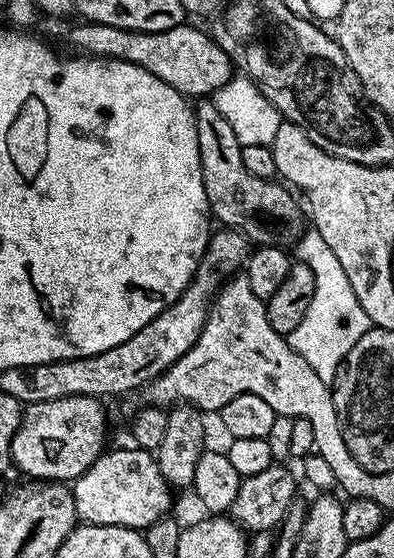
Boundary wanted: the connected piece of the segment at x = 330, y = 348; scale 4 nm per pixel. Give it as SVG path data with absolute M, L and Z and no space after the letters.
M313 227L307 228L301 238L295 243L294 257L297 262L304 263L315 274L316 290L312 303L304 320L288 337L291 348L316 371L316 375L327 385L333 384L335 375L344 357L351 351L352 346L370 330L370 318L364 312L363 306L356 298L352 285L348 282L348 275L344 267L336 258L336 253L325 244L324 237Z

